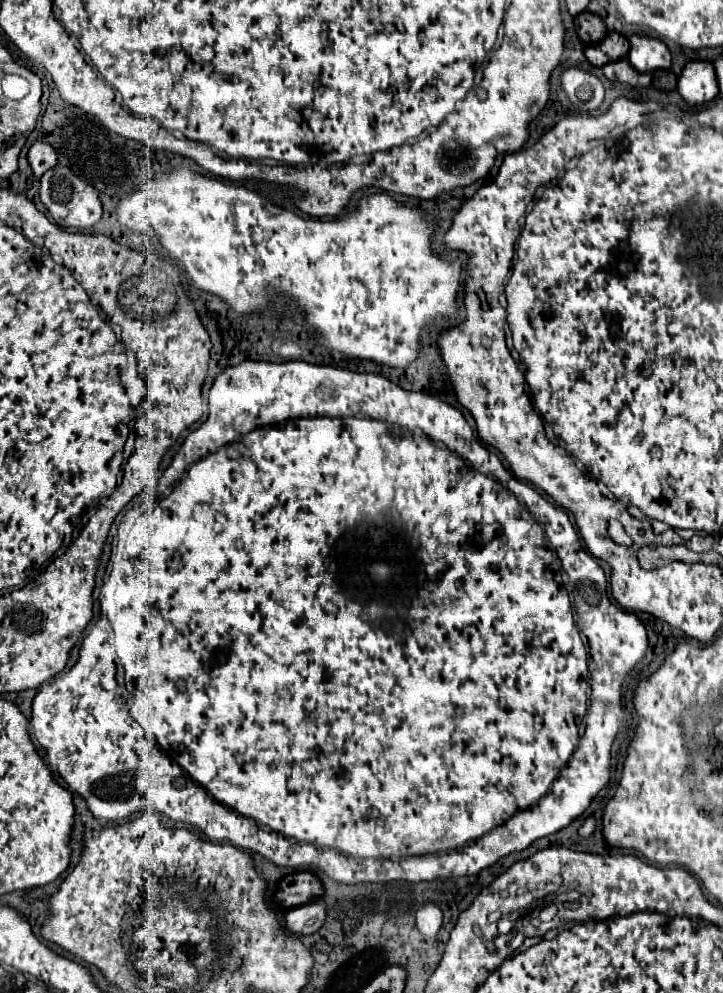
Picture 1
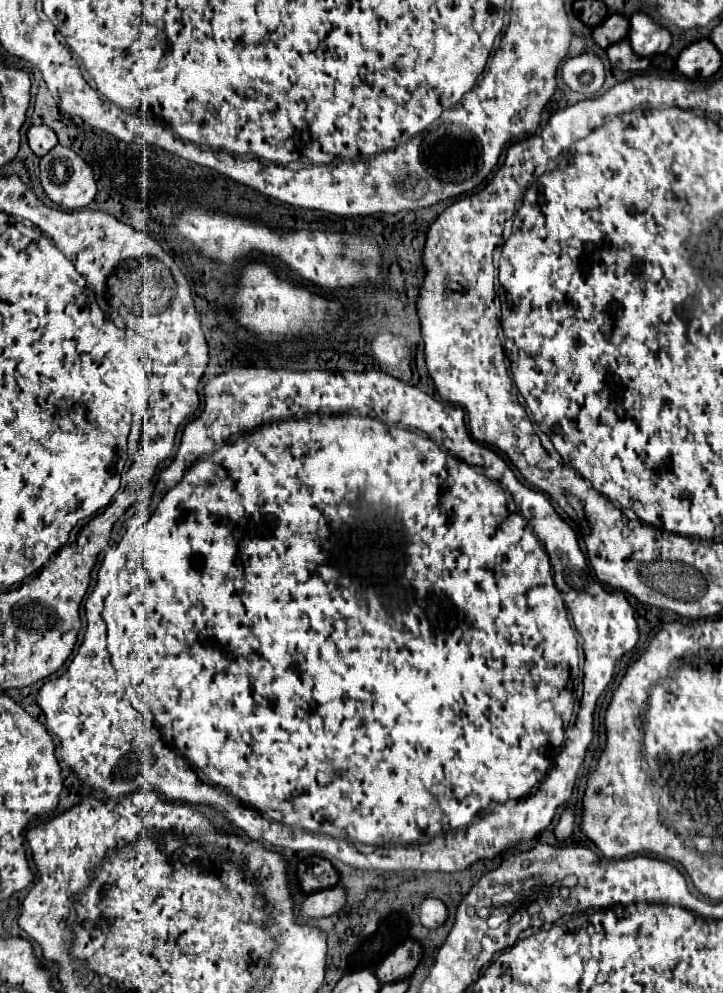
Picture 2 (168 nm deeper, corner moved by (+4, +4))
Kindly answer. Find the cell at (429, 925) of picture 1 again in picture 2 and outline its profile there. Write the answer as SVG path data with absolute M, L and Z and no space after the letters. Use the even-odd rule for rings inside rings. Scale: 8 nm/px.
M426 898L422 904L420 904L420 924L426 926L426 928L438 928L440 924L446 922L448 918L448 910L446 906L436 900L436 898Z

